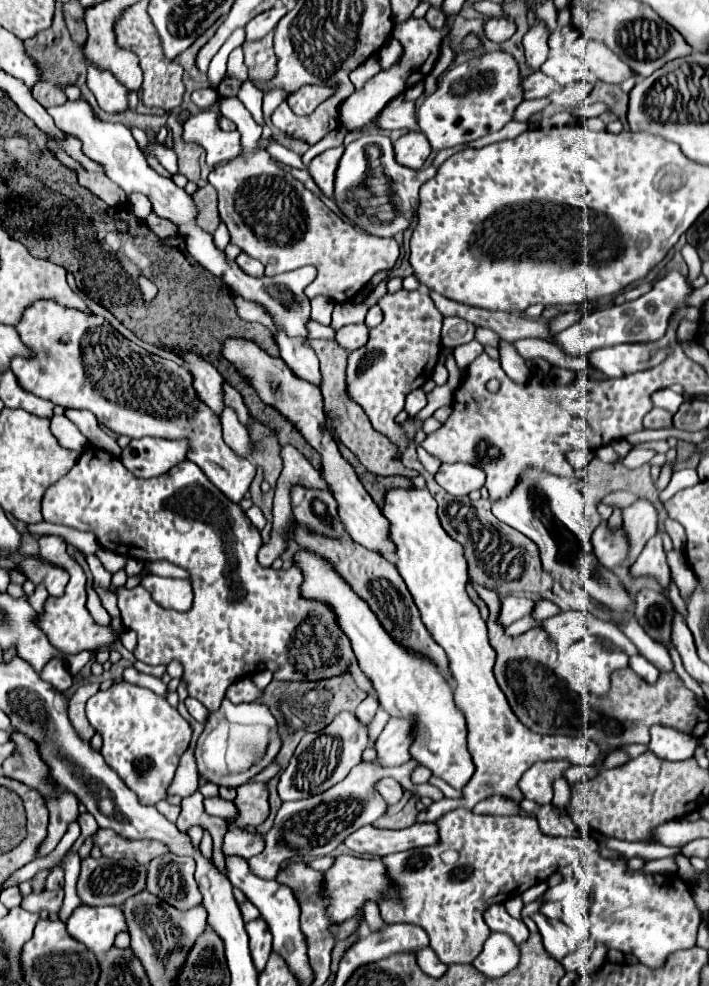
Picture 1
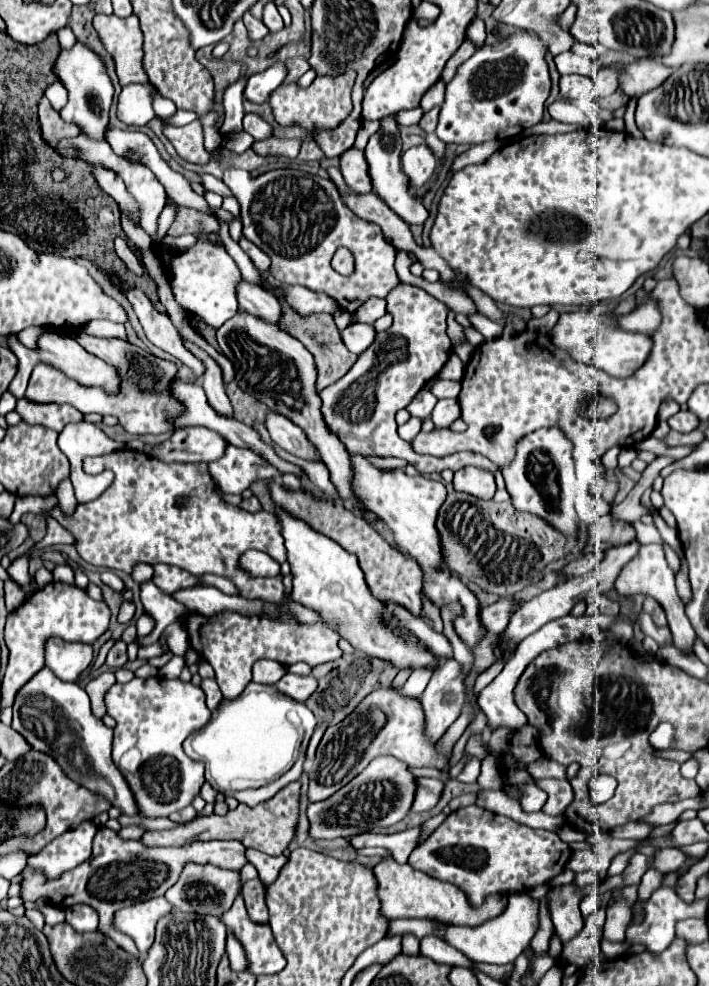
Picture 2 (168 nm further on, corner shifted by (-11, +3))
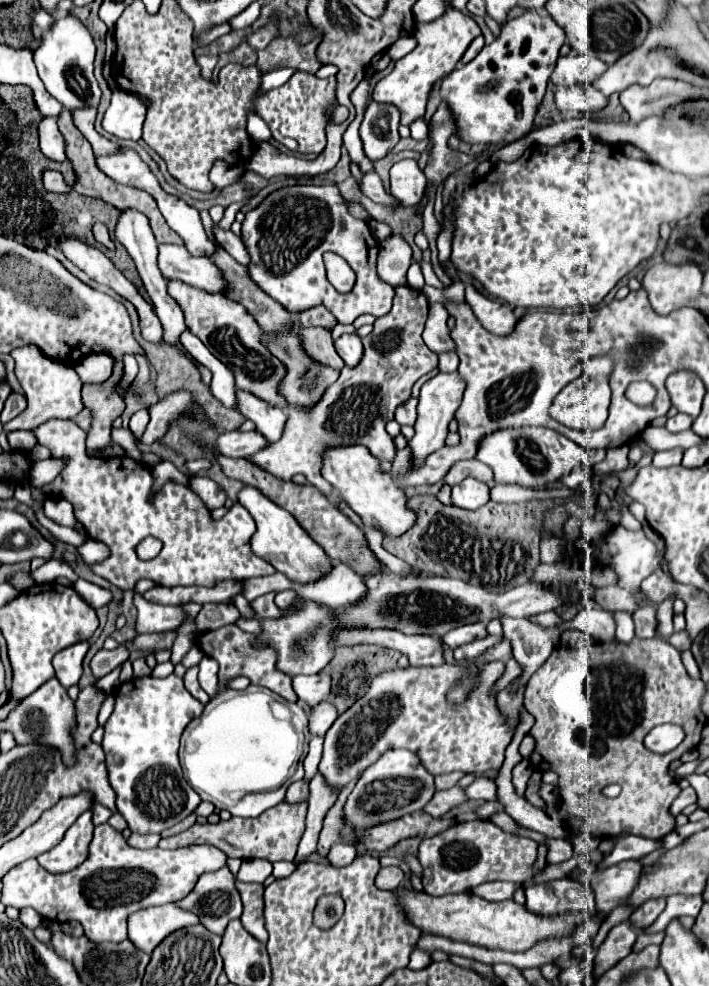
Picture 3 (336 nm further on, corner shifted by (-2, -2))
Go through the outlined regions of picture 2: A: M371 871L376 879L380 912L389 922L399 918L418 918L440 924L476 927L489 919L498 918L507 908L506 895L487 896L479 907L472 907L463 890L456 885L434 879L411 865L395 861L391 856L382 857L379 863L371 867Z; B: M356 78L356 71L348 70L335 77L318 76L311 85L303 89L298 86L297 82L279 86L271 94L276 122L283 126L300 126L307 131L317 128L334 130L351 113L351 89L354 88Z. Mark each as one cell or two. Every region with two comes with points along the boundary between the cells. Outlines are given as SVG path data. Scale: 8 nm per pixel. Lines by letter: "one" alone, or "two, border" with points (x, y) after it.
A: one
B: one

